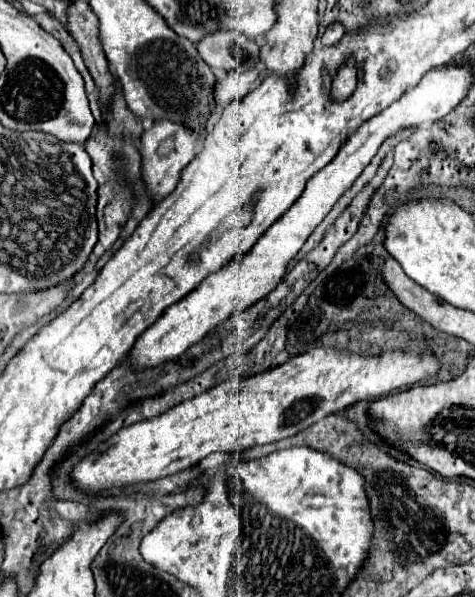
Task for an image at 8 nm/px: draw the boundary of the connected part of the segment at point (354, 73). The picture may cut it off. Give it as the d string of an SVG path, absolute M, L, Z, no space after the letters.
M348 57L346 63L336 71L336 77L332 79L332 89L330 89L330 99L332 101L344 101L352 97L358 85L358 63L356 59Z

